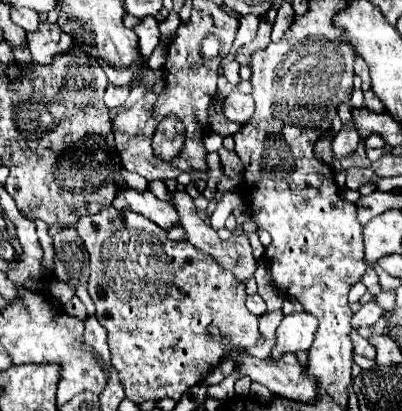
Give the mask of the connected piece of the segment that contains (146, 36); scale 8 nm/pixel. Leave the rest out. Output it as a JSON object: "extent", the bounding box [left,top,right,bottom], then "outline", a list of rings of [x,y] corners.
{"extent":[134,16,160,58],"outline":[[[146,16],[136,28],[134,28],[136,36],[138,36],[138,48],[140,54],[144,58],[148,58],[152,54],[152,50],[158,46],[160,42],[160,32],[158,32],[158,22],[152,16]]]}

